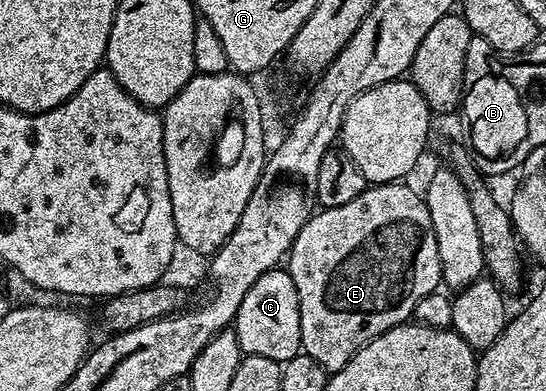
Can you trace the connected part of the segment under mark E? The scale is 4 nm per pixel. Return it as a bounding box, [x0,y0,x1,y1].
[287,183,442,375]

